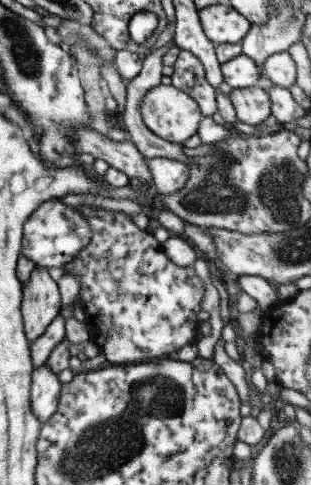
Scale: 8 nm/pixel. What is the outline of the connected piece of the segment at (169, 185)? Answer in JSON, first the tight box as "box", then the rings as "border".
{"box":[145,157,189,194],"border":[[[164,157],[145,159],[159,194],[172,194],[181,189],[189,177],[188,167],[182,161]]]}

